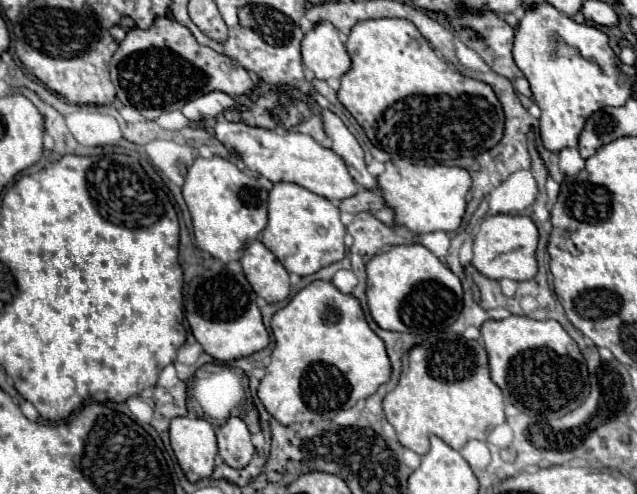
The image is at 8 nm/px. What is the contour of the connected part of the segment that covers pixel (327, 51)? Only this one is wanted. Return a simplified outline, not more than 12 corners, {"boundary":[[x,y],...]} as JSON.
{"boundary":[[318,22],[304,36],[304,66],[320,80],[352,68],[336,26]]}

